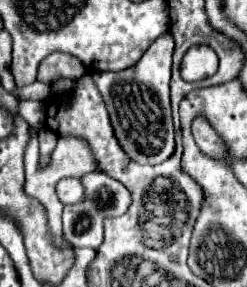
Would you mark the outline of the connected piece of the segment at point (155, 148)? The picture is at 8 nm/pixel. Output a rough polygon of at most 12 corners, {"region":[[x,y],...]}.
{"region":[[172,54],[92,74],[120,148],[174,152]]}

